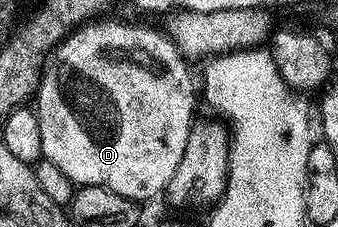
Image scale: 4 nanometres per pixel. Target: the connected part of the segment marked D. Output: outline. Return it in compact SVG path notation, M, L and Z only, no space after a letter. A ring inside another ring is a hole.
M102 18L97 22L86 22L77 30L69 33L66 39L54 47L54 51L46 58L46 66L42 69L42 81L38 84L36 93L36 111L40 122L40 146L45 160L60 166L64 174L75 186L87 184L100 186L120 194L135 202L150 200L153 196L161 197L172 174L176 174L176 166L180 166L180 158L184 158L184 146L188 146L188 134L195 123L194 117L194 80L186 69L187 61L181 52L174 47L165 31L154 28L141 28L138 24L121 24L118 20Z

